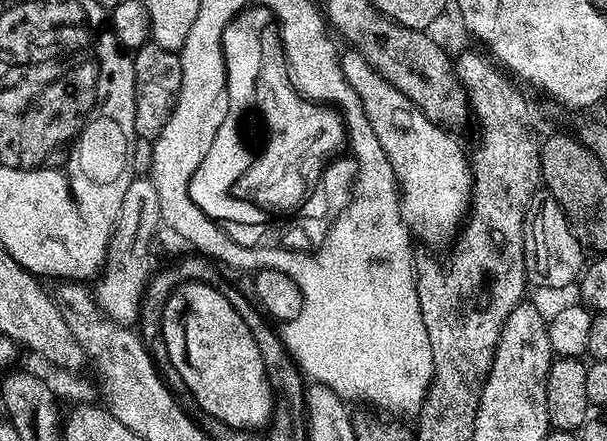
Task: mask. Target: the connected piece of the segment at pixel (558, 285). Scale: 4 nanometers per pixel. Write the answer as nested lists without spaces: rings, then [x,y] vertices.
[[[548,194],[539,195],[530,201],[528,223],[524,233],[526,238],[526,278],[534,288],[566,290],[584,272],[582,252],[584,246],[574,237],[564,210]]]

